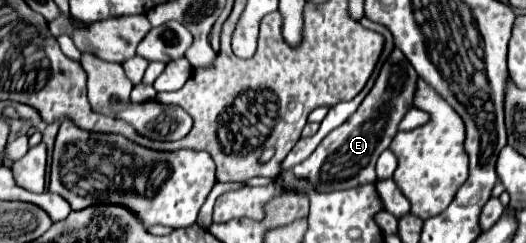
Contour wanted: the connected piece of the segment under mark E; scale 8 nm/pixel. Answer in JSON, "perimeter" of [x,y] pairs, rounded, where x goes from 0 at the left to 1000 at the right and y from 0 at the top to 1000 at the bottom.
{"perimeter":[[[749,193],[730,267],[722,276],[711,358],[692,399],[684,440],[669,465],[662,498],[627,539],[593,638],[555,695],[555,720],[582,737],[597,778],[608,778],[608,794],[650,786],[711,753],[719,737],[711,695],[715,654],[730,613],[741,605],[749,556],[757,547],[757,506],[768,481],[768,465],[776,465],[787,440],[783,407],[791,374],[791,333],[795,300],[783,284],[768,218]]]}

